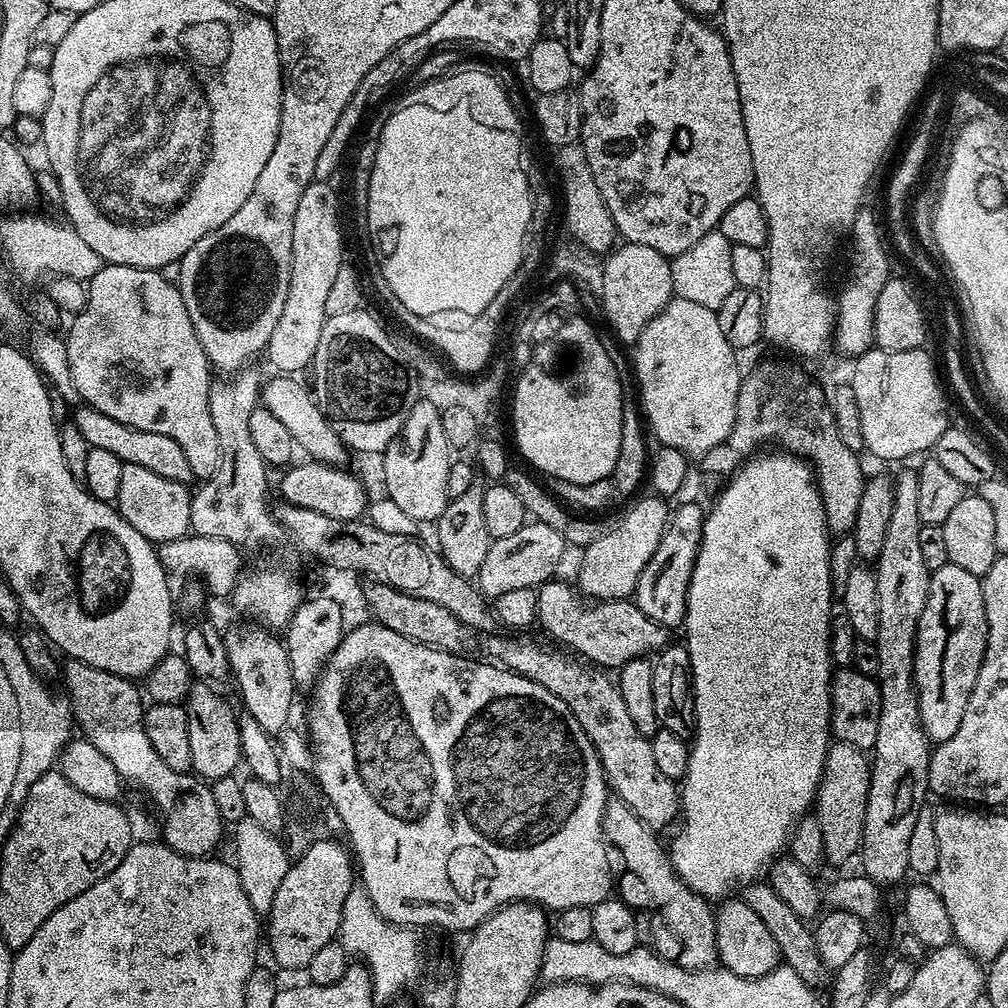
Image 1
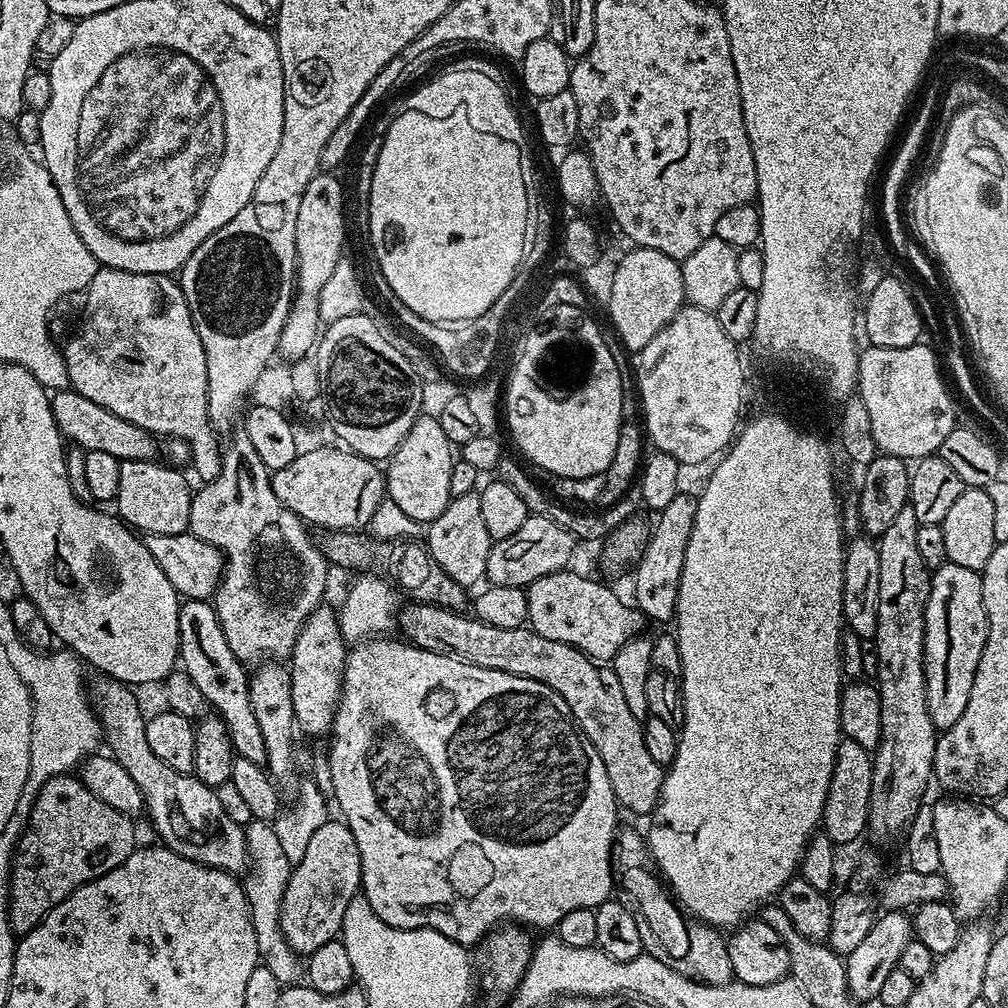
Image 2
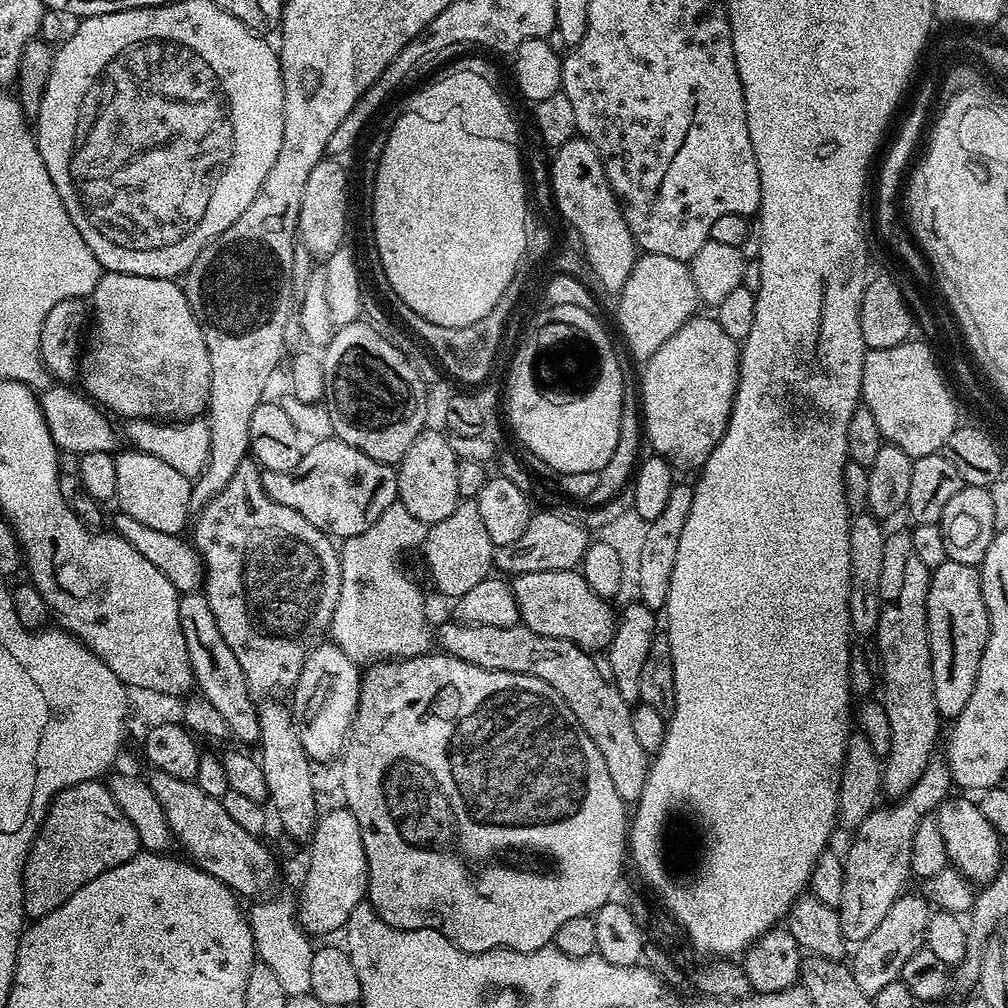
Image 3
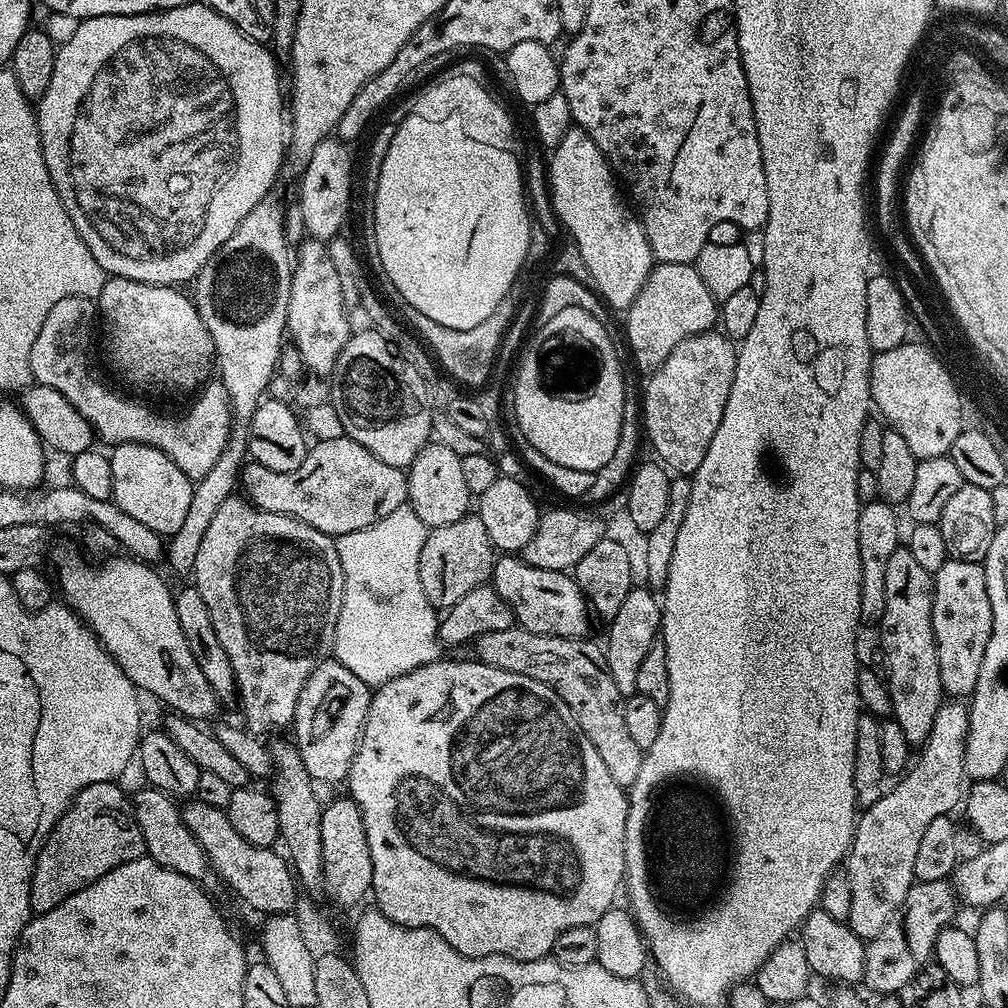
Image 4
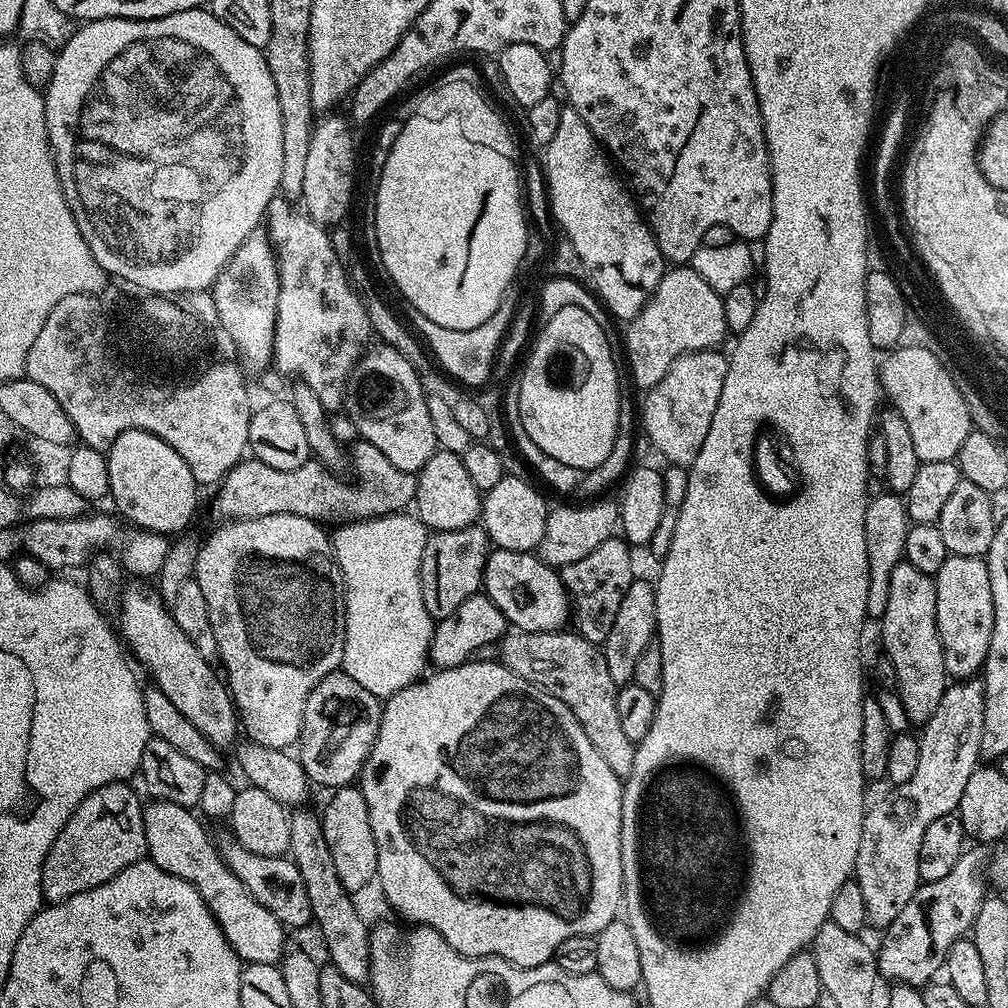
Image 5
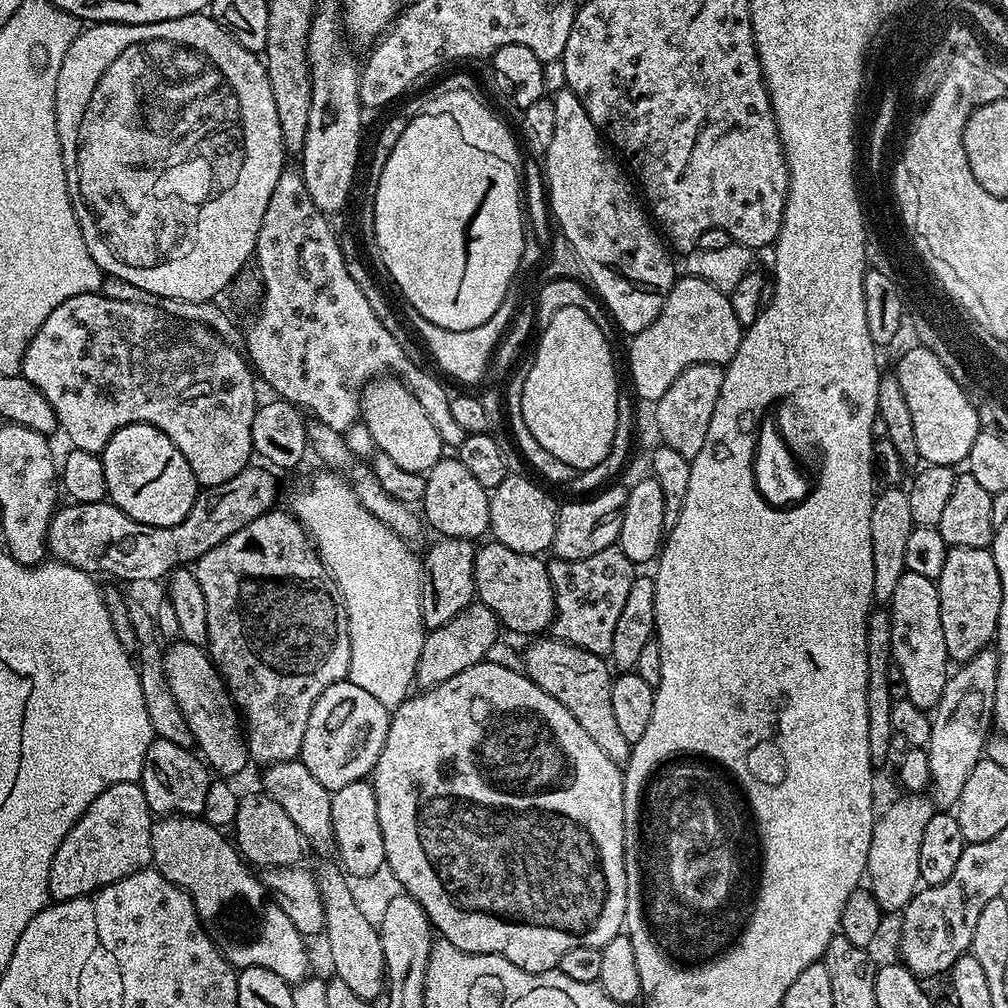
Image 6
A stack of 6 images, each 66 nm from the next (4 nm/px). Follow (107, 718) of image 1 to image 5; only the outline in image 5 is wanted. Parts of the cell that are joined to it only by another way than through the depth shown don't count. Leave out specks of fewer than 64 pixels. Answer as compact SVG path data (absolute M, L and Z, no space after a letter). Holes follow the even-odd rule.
M224 830L221 836L218 836L218 847L220 857L234 870L234 878L278 918L278 922L283 924L285 929L297 930L307 924L313 923L313 914L310 899L307 898L306 886L303 885L302 876L298 872L298 866L287 855L267 856L266 854L253 854L251 850L246 850L242 842L233 836L231 831Z

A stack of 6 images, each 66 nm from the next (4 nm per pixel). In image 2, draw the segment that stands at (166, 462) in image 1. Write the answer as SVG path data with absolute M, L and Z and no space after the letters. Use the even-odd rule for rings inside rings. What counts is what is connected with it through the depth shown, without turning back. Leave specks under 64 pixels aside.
M71 390L52 392L52 413L65 441L85 452L103 450L105 454L114 454L119 460L156 460L157 441L152 433L134 426L134 422L126 422L126 418L118 418L118 414L110 414L110 410L102 410L98 402L90 402L90 398L82 398L82 394Z

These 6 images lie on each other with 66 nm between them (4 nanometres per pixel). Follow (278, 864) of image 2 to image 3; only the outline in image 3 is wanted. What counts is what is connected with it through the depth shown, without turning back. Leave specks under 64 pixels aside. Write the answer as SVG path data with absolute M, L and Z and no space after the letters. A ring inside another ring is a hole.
M288 896L260 898L247 913L248 925L252 931L252 941L256 947L256 959L270 966L270 971L278 978L285 996L306 996L310 993L310 958L314 951L309 933L300 926L297 905Z

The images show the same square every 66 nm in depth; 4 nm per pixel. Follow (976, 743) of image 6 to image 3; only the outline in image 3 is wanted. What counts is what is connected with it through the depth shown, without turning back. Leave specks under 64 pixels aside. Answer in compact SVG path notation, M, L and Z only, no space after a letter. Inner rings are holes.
M940 758L933 759L908 793L890 803L889 808L877 807L855 829L856 837L844 856L842 902L838 909L845 941L861 944L907 889L904 887L912 876L910 846L914 843L914 830L918 830L918 822L922 822L925 816L936 812L953 788L947 763Z

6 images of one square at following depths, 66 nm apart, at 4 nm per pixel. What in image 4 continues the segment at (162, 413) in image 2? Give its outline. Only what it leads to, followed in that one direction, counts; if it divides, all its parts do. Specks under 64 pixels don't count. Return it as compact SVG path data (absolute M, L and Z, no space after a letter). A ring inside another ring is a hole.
M112 276L111 278L105 279L102 290L100 291L98 297L98 312L102 317L102 324L104 320L104 348L108 351L108 364L129 384L132 388L137 388L140 392L177 392L178 395L184 396L187 392L192 392L191 394L199 393L200 389L204 387L205 384L209 383L211 374L214 372L214 361L216 359L216 351L214 350L214 338L210 338L210 330L206 330L206 322L202 322L202 318L196 312L196 305L194 303L193 297L191 295L183 296L181 289L176 286L169 286L167 284L147 284L146 282L138 282L137 280L131 280L130 278L122 278L121 276Z

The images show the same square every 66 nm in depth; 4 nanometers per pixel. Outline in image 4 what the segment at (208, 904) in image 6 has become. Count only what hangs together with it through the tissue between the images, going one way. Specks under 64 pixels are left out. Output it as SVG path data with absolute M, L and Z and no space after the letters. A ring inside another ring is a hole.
M151 786L143 787L137 790L136 796L134 792L130 803L132 805L132 814L142 830L145 853L154 862L158 862L178 874L186 874L186 878L204 882L207 876L211 877L213 875L212 867L208 864L202 846L198 846L194 834L190 834L177 801L162 790Z

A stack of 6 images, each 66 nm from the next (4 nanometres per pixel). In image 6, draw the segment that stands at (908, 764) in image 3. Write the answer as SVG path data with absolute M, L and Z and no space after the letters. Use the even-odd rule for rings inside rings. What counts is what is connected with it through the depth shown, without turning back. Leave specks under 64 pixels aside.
M905 570L902 578L898 578L898 586L886 611L890 618L892 663L902 670L907 699L919 708L935 709L950 675L946 638L942 635L942 606L937 581Z

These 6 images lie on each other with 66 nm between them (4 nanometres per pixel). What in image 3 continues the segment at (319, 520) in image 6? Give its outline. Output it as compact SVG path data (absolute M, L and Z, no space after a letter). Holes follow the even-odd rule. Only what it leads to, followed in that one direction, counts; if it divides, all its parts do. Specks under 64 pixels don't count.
M394 503L366 530L357 536L339 545L340 553L340 597L332 615L330 629L331 643L337 644L348 657L356 661L357 665L364 666L369 662L383 662L389 658L407 658L410 656L423 656L433 647L434 636L428 632L428 616L424 613L424 596L420 588L404 573L400 559L404 552L411 548L419 549L424 543L426 525L418 522L406 506Z

